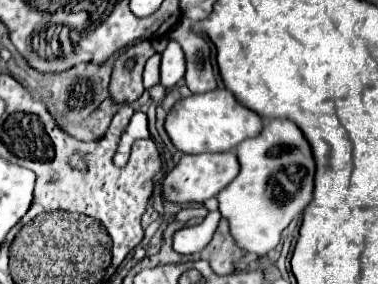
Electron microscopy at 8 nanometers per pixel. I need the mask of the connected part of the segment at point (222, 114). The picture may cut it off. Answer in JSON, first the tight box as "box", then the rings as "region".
{"box":[165,89,263,155],"region":[[[215,89],[201,95],[189,95],[173,105],[165,119],[165,131],[177,151],[197,155],[197,153],[221,153],[235,149],[241,141],[259,135],[263,129],[263,119],[251,109],[243,107],[229,89]]]}

